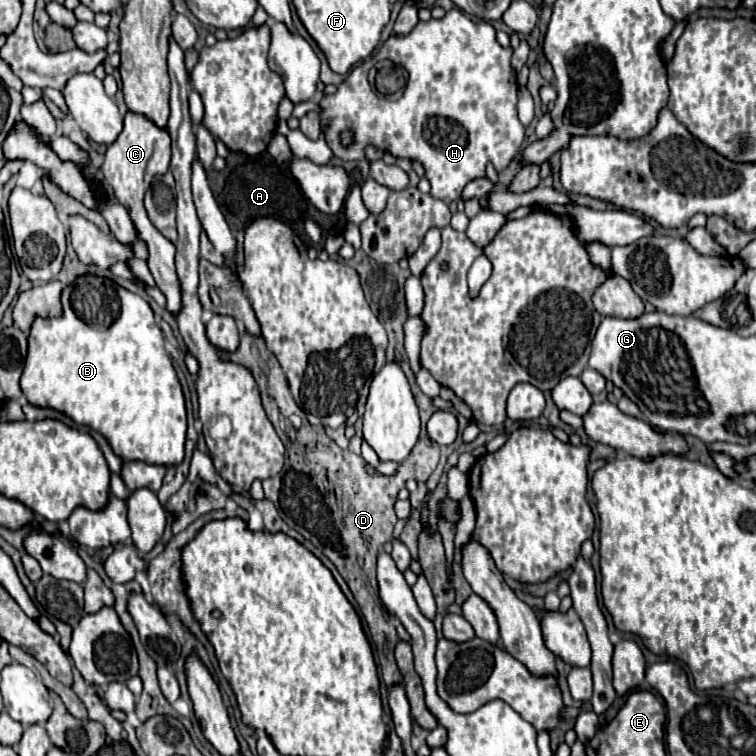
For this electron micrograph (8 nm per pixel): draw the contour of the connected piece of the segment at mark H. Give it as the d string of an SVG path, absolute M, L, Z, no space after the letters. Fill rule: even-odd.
M452 9L446 11L442 19L418 21L418 25L406 37L390 35L390 39L378 49L374 57L348 73L334 95L322 95L320 123L324 139L332 153L342 161L360 161L366 159L366 145L372 145L378 151L392 153L394 157L420 161L424 165L426 179L432 185L430 195L444 203L452 203L454 199L458 199L468 181L486 177L488 163L492 163L496 171L506 169L510 161L520 153L520 147L524 143L524 127L518 121L516 113L518 83L516 73L510 65L512 47L506 49L496 41L496 29L490 23L472 19L474 17L464 15L460 9ZM380 59L400 63L410 75L408 87L398 101L388 101L386 97L376 95L368 83L368 71ZM344 129L354 129L356 133L356 143L348 149L340 145L340 133Z

